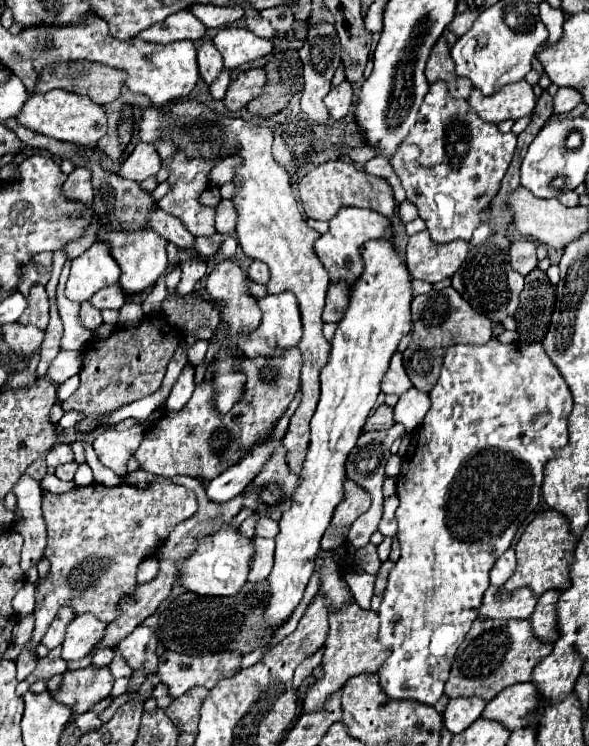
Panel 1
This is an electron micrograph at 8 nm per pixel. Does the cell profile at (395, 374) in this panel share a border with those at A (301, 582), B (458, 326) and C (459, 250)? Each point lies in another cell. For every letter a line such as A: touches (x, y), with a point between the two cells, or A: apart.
A: touches (387, 370)
B: touches (404, 367)
C: apart

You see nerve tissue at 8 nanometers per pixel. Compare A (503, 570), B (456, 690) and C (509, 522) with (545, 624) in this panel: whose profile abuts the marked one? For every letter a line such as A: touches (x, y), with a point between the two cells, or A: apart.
A: apart
B: touches (536, 636)
C: apart

